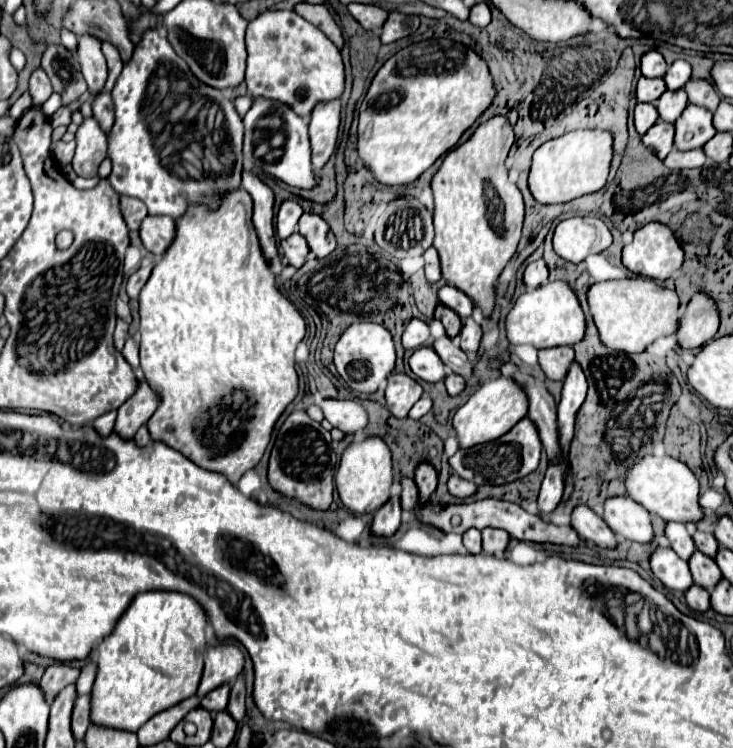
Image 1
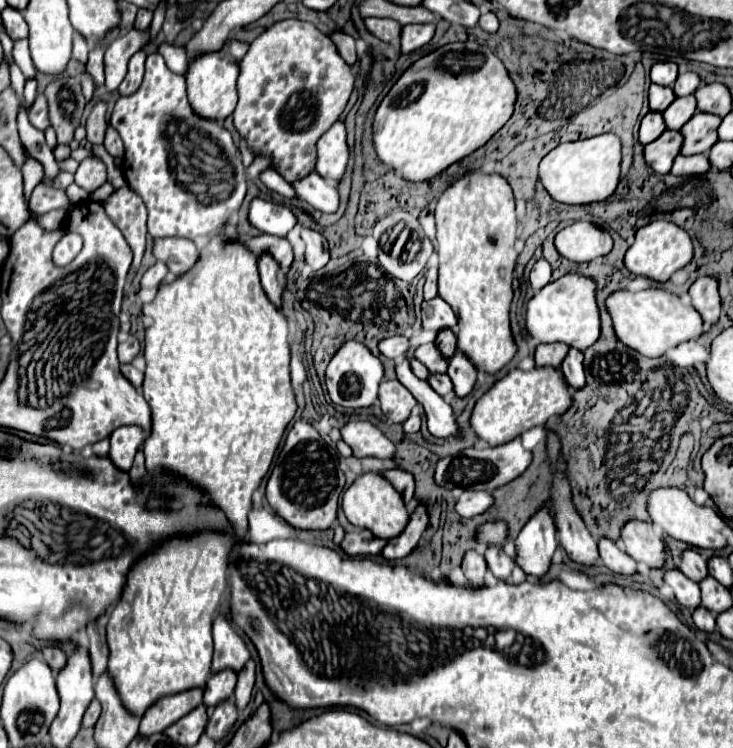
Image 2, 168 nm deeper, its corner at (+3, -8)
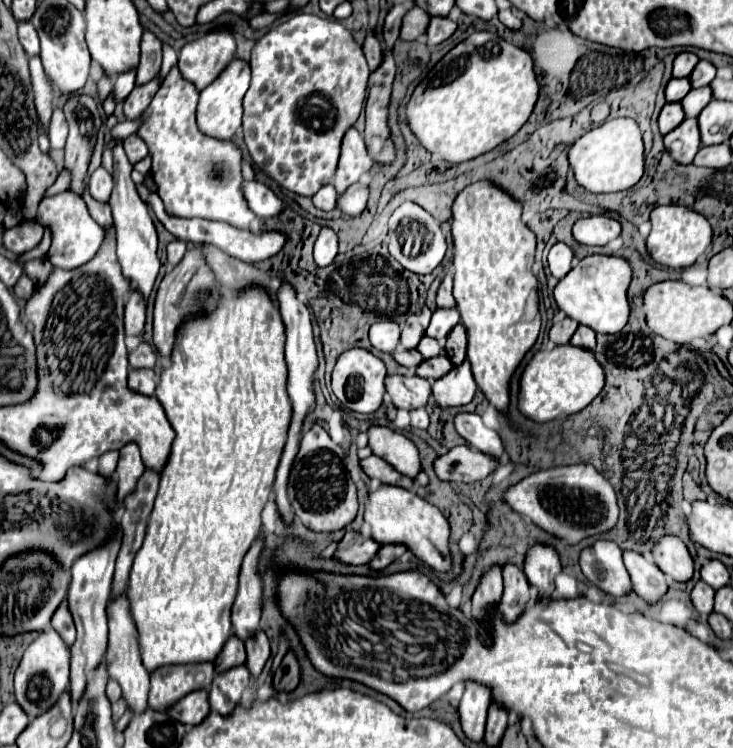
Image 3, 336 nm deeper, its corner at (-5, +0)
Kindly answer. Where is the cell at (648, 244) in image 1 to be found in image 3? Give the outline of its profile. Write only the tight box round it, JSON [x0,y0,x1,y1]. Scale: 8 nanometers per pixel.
[646,205,712,269]

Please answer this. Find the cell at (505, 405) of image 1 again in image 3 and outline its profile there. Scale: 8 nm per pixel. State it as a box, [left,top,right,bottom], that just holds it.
[518,345,602,423]

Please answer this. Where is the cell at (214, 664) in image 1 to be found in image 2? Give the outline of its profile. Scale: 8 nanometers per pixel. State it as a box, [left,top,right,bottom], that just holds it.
[212,613,250,673]

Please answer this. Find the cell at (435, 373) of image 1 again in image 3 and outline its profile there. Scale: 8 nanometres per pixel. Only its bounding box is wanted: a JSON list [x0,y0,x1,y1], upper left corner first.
[392,349,424,371]

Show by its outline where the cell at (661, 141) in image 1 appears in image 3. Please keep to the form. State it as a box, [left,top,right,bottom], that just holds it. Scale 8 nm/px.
[664,119,700,165]

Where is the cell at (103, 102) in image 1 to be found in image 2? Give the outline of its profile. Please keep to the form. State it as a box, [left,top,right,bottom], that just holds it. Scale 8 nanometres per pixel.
[104,127,124,159]

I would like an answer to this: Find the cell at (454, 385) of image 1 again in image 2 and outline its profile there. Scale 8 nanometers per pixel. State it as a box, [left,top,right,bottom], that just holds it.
[428,373,452,397]

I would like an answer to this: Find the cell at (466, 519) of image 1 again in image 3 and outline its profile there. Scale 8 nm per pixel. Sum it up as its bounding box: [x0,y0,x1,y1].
[360,455,414,489]

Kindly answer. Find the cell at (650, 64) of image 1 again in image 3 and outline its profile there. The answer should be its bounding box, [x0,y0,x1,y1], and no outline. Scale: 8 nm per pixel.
[672,51,700,77]

